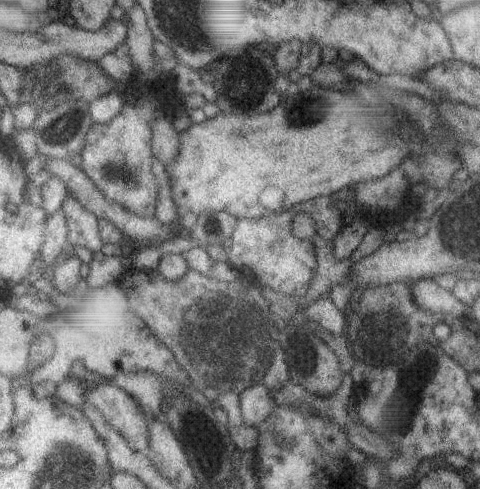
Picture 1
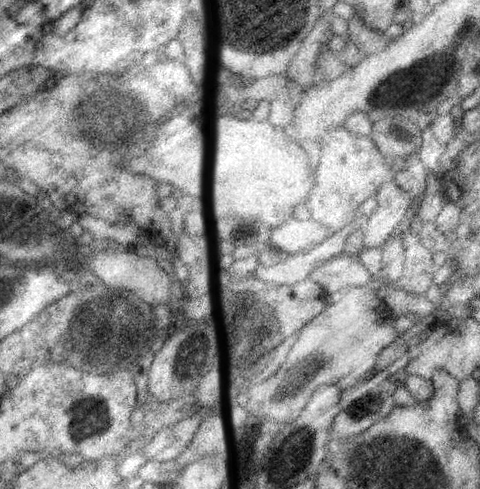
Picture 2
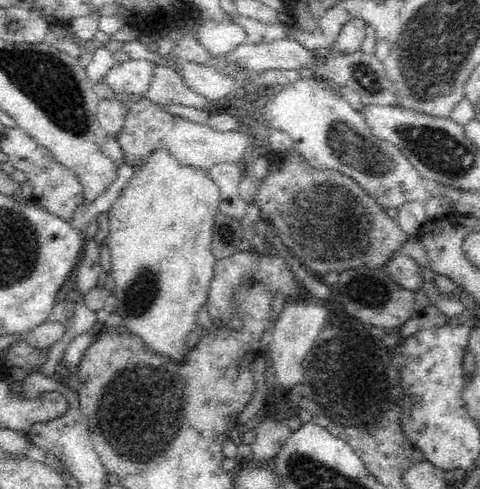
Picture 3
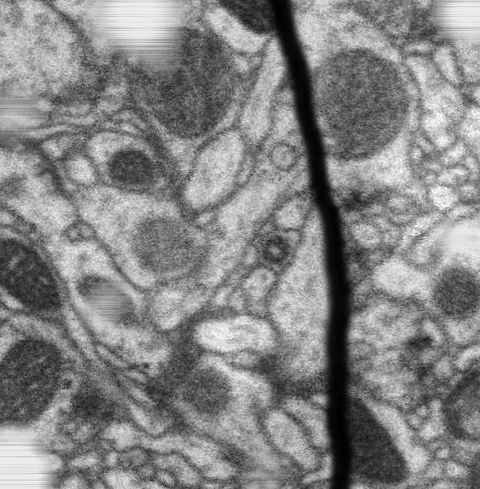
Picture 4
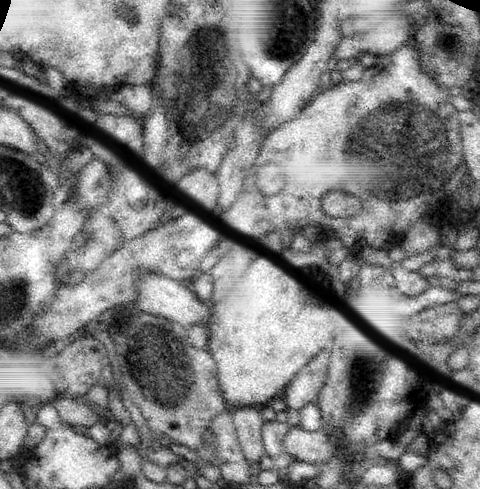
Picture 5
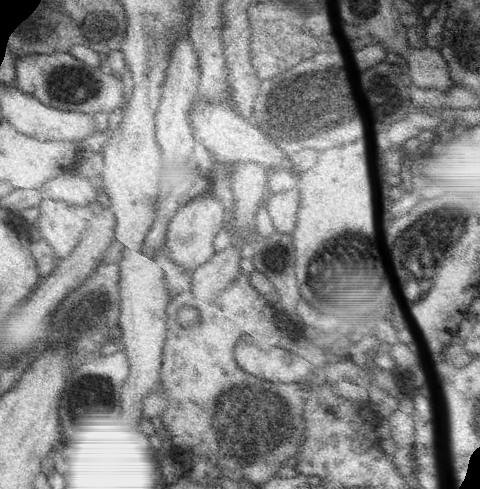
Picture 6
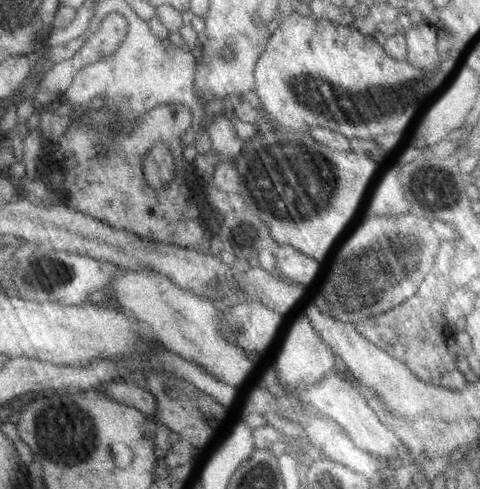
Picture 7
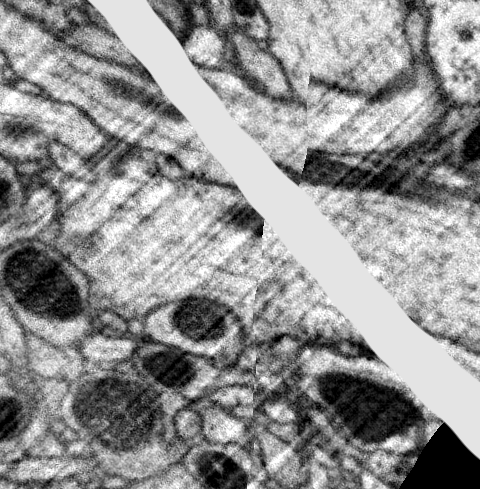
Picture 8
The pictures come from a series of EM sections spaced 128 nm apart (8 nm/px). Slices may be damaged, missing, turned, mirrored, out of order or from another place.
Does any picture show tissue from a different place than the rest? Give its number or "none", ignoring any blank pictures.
8

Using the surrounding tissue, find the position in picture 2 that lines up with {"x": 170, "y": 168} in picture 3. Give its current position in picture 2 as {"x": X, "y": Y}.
{"x": 313, "y": 188}

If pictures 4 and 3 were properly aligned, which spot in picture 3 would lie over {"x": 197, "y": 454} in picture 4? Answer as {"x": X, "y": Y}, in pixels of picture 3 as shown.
{"x": 244, "y": 27}

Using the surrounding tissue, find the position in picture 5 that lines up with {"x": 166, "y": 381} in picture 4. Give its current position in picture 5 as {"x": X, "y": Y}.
{"x": 129, "y": 348}

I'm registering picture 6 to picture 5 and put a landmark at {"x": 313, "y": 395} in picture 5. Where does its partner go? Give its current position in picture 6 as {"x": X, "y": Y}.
{"x": 403, "y": 210}

